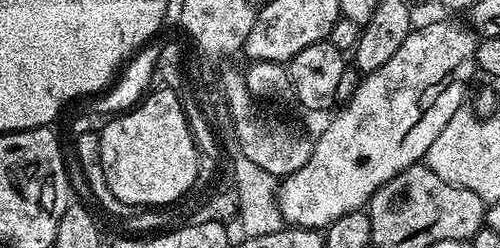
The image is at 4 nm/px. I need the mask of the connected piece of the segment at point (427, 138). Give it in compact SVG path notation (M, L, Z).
M432 23L425 31L413 29L406 37L406 41L402 41L402 45L398 48L398 53L394 53L394 57L390 57L390 61L386 61L386 65L382 65L382 69L369 72L361 78L364 80L357 85L356 92L348 99L348 104L344 108L341 106L331 116L333 119L329 121L328 128L320 136L315 136L312 152L310 153L310 161L306 165L302 165L302 169L298 169L294 174L283 176L282 182L278 187L278 202L281 217L285 224L294 227L326 229L331 223L338 221L338 217L342 217L351 211L361 210L372 195L382 185L386 185L386 181L390 181L398 173L405 171L407 167L417 166L427 156L430 145L434 145L438 133L442 133L442 129L446 129L446 121L450 121L450 117L454 117L454 113L465 106L464 94L468 91L468 82L471 81L472 74L477 74L478 71L476 66L476 44L478 39L467 26L465 27L459 27L456 23Z

